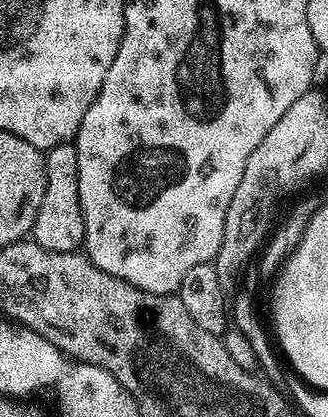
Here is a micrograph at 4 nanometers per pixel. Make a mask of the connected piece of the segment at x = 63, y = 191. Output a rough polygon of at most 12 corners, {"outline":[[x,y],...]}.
{"outline":[[74,143],[46,149],[45,198],[30,235],[78,252],[84,222]]}

